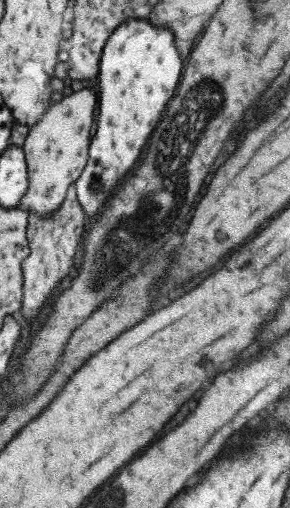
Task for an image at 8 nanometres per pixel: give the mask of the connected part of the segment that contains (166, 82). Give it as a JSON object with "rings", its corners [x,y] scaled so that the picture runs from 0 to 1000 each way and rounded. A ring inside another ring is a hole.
{"rings":[[[445,35],[421,41],[376,67],[355,87],[338,128],[334,175],[334,234],[328,234],[328,262],[307,281],[307,313],[279,335],[276,346],[252,358],[262,376],[262,394],[290,415],[297,433],[328,427],[362,404],[386,376],[410,356],[431,348],[431,341],[472,321],[472,309],[486,293],[500,289],[500,278],[548,238],[576,199],[590,195],[603,171],[617,163],[624,132],[634,120],[621,114],[603,93],[593,65],[583,55],[531,51],[514,39],[493,35]]]}

